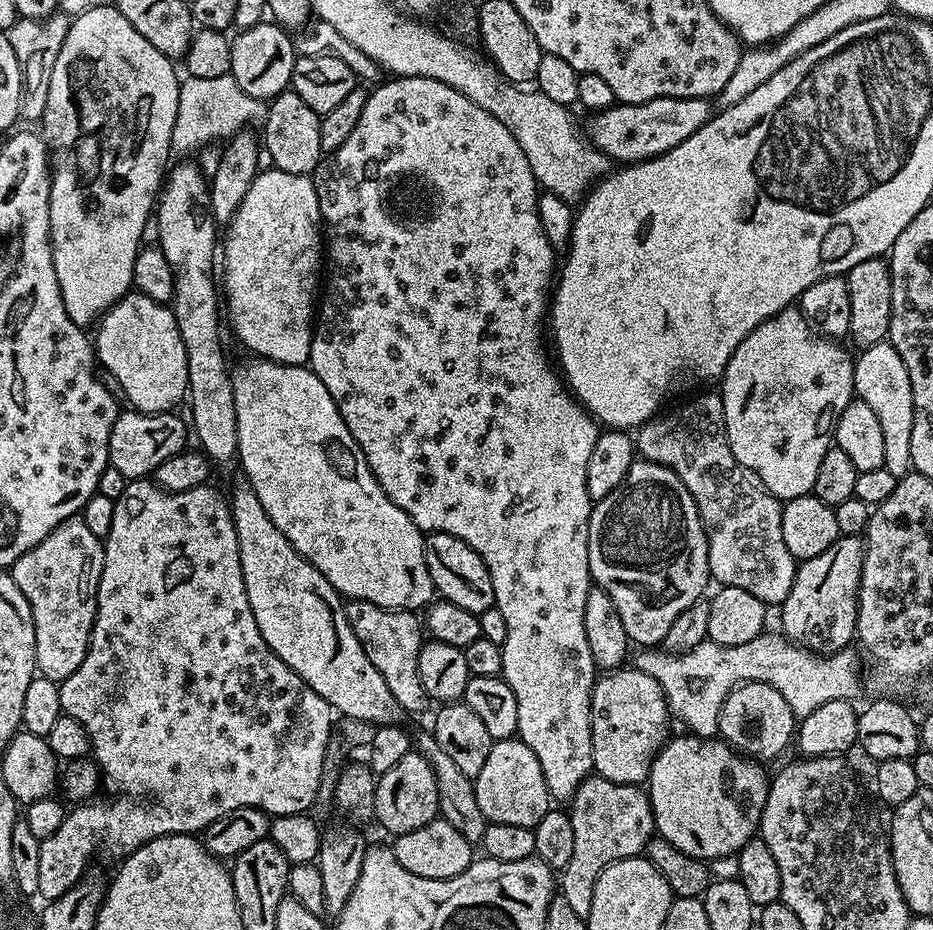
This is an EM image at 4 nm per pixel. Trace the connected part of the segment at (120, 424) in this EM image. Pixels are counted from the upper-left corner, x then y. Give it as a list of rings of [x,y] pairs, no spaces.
[[[121,411],[110,430],[110,446],[108,462],[117,468],[128,480],[151,477],[166,462],[166,458],[174,458],[174,454],[185,451],[186,424],[172,412],[137,412]]]

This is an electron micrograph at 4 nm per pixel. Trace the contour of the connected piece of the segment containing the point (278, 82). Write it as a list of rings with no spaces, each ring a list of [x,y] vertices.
[[[275,22],[242,28],[235,34],[237,36],[233,35],[230,40],[230,74],[234,82],[238,82],[250,98],[261,102],[271,102],[278,94],[289,91],[298,55],[293,37]]]

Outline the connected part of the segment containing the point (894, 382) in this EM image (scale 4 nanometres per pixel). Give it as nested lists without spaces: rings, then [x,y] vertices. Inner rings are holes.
[[[885,342],[863,349],[855,357],[852,369],[855,399],[866,402],[882,426],[883,468],[898,478],[908,475],[913,471],[910,434],[914,427],[914,394],[910,390],[910,374],[906,374],[906,362],[902,362],[898,350],[894,350],[890,342]]]

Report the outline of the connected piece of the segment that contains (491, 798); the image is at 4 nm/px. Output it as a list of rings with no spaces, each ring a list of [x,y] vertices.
[[[518,738],[498,740],[493,743],[486,763],[482,765],[482,770],[478,770],[478,774],[474,777],[474,783],[478,806],[482,806],[482,814],[491,823],[506,822],[506,826],[526,826],[533,829],[538,822],[542,822],[542,818],[550,810],[550,797],[546,778],[542,778],[542,765],[538,763],[534,750],[530,750],[530,746],[526,746],[526,742],[522,742]]]

